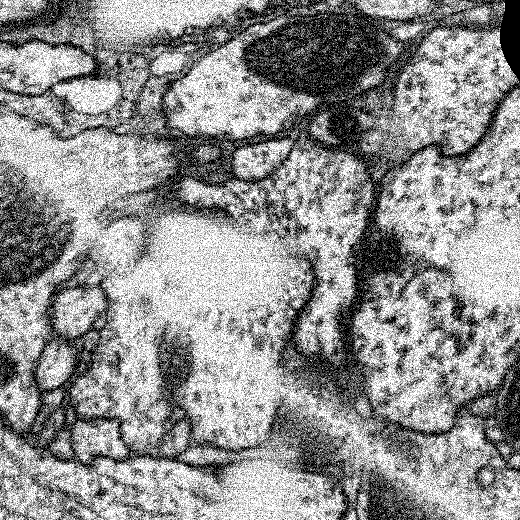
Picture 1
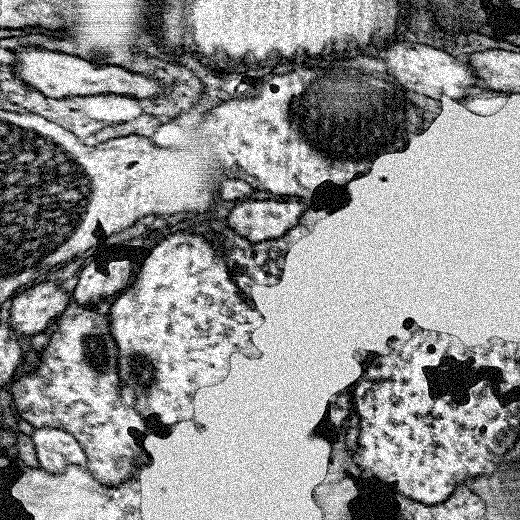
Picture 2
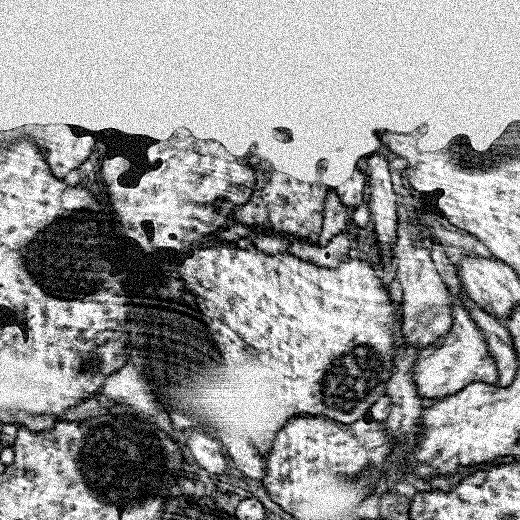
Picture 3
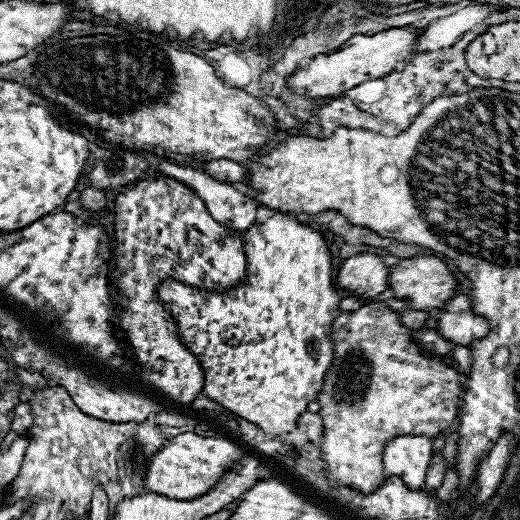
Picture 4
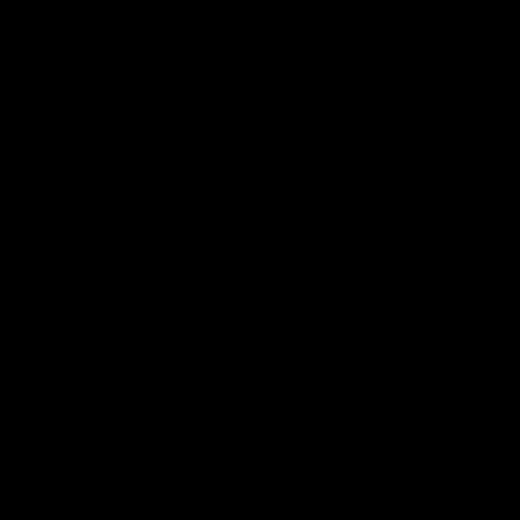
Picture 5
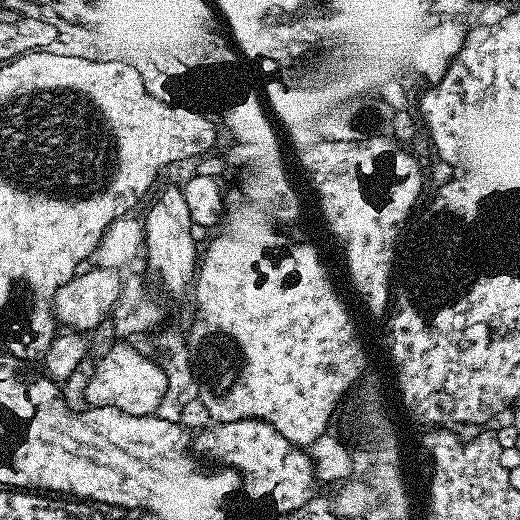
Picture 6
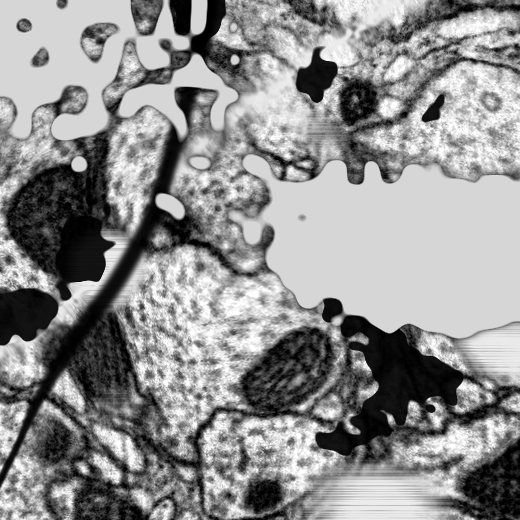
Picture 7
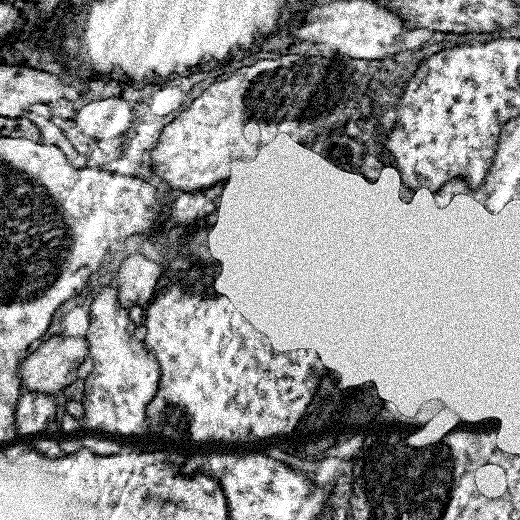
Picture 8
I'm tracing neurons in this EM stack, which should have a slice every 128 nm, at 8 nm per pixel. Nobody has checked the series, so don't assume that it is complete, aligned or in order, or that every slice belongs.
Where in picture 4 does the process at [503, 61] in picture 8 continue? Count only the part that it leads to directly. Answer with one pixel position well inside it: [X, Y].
[4, 139]

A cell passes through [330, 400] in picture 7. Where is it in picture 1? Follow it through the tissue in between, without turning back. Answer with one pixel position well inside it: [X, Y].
[173, 445]

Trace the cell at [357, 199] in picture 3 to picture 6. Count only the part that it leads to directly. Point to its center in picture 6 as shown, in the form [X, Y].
[202, 195]

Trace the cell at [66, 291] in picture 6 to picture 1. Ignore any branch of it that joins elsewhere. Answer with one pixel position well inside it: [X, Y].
[75, 311]

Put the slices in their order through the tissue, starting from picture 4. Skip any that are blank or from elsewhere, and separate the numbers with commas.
4, 2, 1, 8, 6, 3, 7

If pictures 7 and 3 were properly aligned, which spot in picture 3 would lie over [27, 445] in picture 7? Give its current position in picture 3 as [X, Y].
[96, 469]

